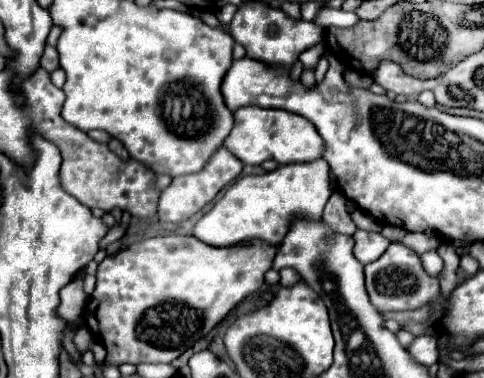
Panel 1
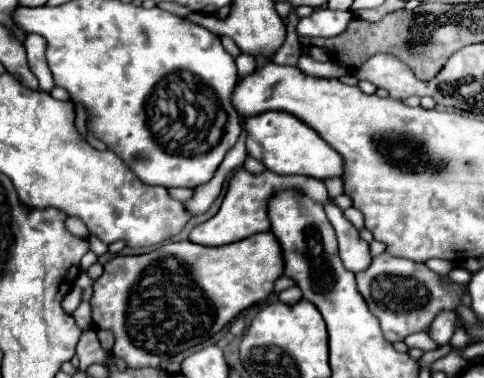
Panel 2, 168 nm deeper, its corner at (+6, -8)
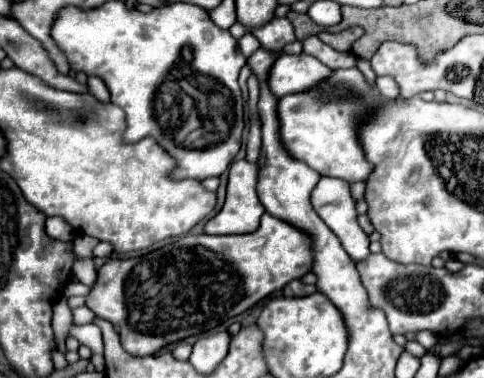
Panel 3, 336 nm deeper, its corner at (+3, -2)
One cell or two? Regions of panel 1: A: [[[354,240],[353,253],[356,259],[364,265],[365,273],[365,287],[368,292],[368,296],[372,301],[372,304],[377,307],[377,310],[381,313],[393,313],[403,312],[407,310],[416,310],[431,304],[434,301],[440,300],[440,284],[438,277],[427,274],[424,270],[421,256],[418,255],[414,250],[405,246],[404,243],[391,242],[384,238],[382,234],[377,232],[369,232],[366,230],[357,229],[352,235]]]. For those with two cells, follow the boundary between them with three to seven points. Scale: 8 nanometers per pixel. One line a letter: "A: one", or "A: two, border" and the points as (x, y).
A: two, border (390, 243), (376, 259), (364, 266)

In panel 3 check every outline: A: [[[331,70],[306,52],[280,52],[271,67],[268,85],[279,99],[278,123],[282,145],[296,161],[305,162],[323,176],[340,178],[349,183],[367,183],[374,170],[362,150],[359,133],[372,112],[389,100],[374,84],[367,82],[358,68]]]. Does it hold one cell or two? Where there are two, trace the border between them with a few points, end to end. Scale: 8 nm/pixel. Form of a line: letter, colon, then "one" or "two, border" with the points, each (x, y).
A: two, border (331, 70), (325, 79), (318, 81), (309, 89), (287, 93), (279, 99)

